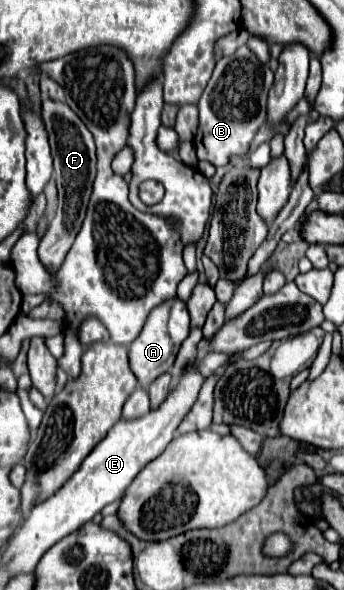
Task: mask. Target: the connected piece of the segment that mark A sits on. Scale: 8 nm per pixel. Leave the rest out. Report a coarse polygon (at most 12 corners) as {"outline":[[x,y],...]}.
{"outline":[[178,298],[150,312],[128,352],[140,388],[172,368],[190,334]]}

